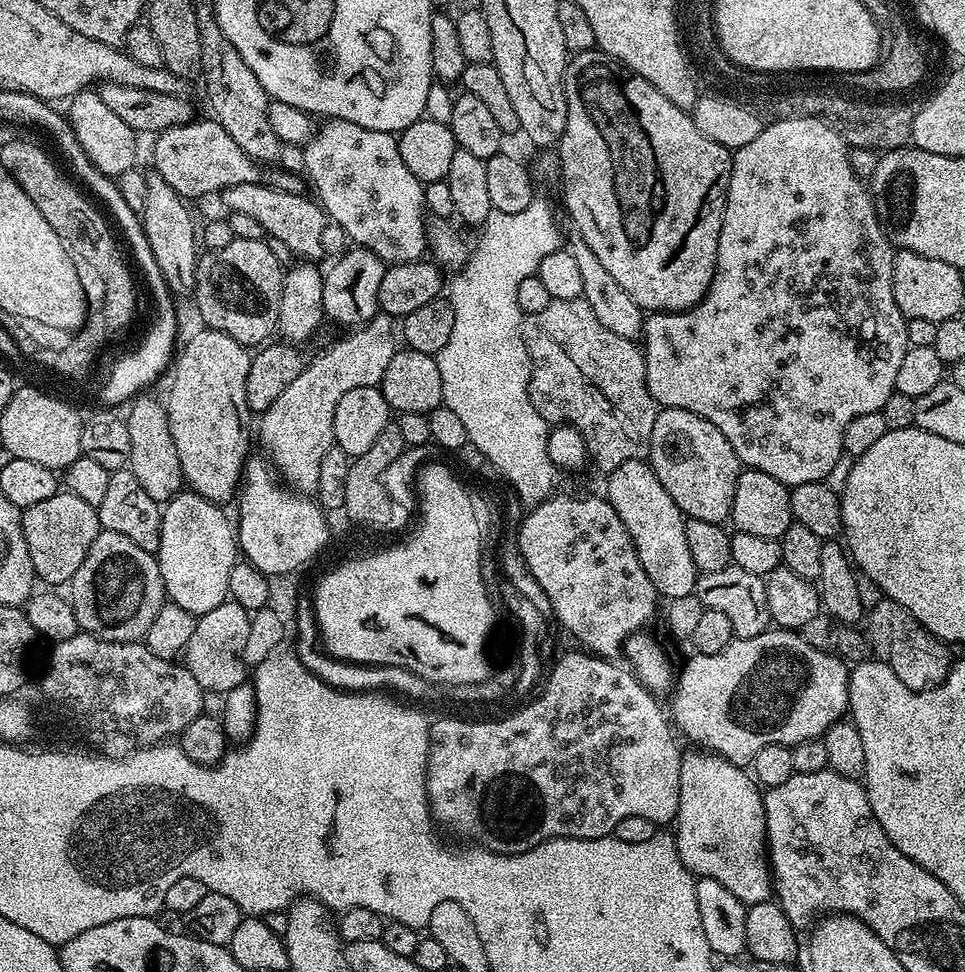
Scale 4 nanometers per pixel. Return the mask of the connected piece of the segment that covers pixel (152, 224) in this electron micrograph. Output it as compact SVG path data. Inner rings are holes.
M152 174L146 182L146 206L142 213L145 236L149 239L154 259L165 278L170 291L177 297L184 296L196 287L196 261L198 251L198 224L192 221L192 212L187 208L185 197L176 193L160 176Z

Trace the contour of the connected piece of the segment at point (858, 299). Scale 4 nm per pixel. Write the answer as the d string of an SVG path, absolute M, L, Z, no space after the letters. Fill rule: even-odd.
M789 116L786 120L774 121L760 131L758 138L754 138L754 142L746 142L746 146L735 149L732 153L732 169L730 170L730 182L728 183L728 197L726 198L726 206L724 207L722 234L718 238L716 269L714 270L714 278L710 282L706 294L693 308L687 308L684 312L653 312L644 321L642 351L644 361L646 362L646 386L653 398L656 399L657 405L660 408L690 410L694 414L706 418L706 422L714 422L714 426L718 426L718 430L722 430L722 434L726 434L726 442L730 442L734 454L744 468L762 470L762 474L770 474L770 478L778 478L778 482L789 486L805 484L806 482L827 481L830 469L834 467L834 462L838 462L838 458L844 453L844 431L846 430L846 426L850 426L850 422L854 422L854 418L859 418L861 414L883 412L886 406L886 398L890 398L890 394L896 391L898 370L902 367L902 358L906 358L910 347L906 338L908 320L902 314L902 310L898 310L898 302L894 302L894 286L892 285L892 257L894 249L880 225L880 219L876 213L876 202L869 185L861 177L856 176L850 166L849 151L850 149L845 144L844 139L829 124L823 124L815 116Z

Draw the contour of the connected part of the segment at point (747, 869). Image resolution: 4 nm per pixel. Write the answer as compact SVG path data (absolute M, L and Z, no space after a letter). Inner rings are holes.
M707 750L692 751L696 752L690 753L689 756L687 753L680 761L680 809L674 821L676 849L682 858L682 862L688 867L688 871L692 873L693 877L709 876L718 882L722 882L722 886L726 886L726 890L730 890L730 894L734 894L734 898L738 898L745 906L751 906L769 899L773 895L774 889L772 887L772 870L768 863L768 831L766 830L764 797L761 789L758 787L755 779L741 765L732 764L726 757L715 752Z

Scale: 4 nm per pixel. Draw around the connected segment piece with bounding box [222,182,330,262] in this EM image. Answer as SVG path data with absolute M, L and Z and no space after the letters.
M257 182L230 186L224 189L222 199L229 213L247 214L248 217L256 219L261 230L267 235L269 232L277 245L285 244L296 258L316 262L324 252L324 231L330 228L330 221L319 203L311 195L304 195L300 192L286 192L279 186L267 188L263 182Z

